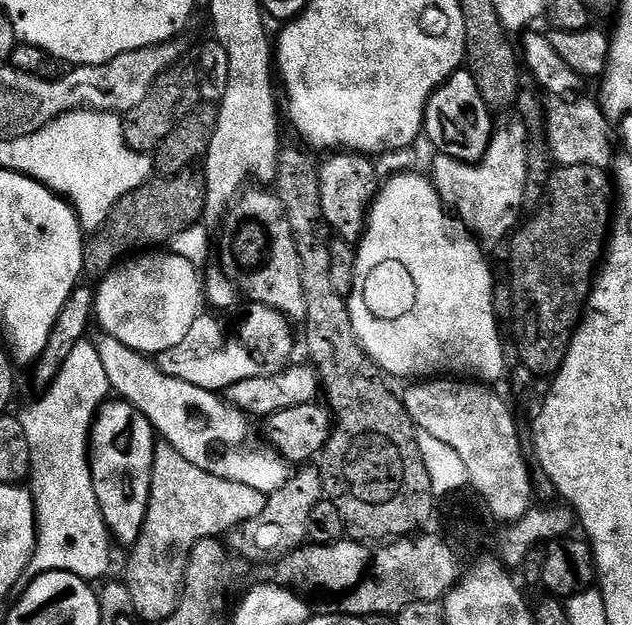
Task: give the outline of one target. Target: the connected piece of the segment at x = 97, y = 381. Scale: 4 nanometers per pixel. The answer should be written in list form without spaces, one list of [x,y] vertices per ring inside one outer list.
[[[89,339],[81,341],[67,355],[52,385],[42,393],[45,394],[19,417],[30,444],[31,492],[33,506],[37,508],[37,542],[25,568],[24,580],[31,582],[44,573],[63,571],[97,583],[109,573],[111,534],[93,486],[89,434],[111,390],[96,344]]]

